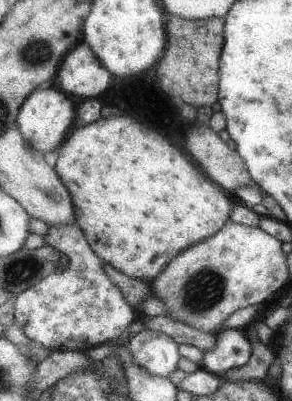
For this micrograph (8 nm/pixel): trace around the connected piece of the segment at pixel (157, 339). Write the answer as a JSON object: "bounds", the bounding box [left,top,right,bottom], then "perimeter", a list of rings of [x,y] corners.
{"bounds":[129,329,179,378],"perimeter":[[[143,329],[129,340],[133,362],[141,368],[167,378],[179,368],[179,344],[160,331]]]}

